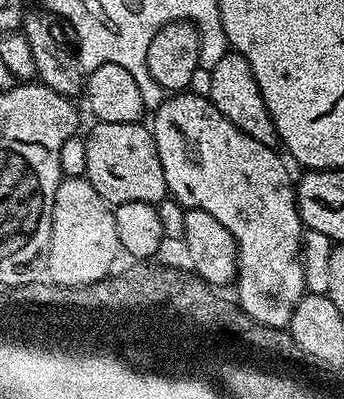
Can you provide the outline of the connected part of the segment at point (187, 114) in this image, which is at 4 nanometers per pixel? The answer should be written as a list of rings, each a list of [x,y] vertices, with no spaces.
[[[173,93],[168,97],[162,98],[161,104],[152,112],[153,123],[151,122],[151,130],[153,140],[159,149],[159,161],[163,161],[163,173],[165,180],[169,186],[168,194],[172,196],[178,203],[186,208],[197,208],[205,210],[215,220],[219,221],[228,229],[237,243],[237,273],[235,278],[235,286],[237,285],[237,294],[235,299],[240,304],[242,310],[246,312],[255,322],[261,323],[263,326],[288,328],[289,318],[293,316],[293,310],[297,307],[297,302],[301,300],[301,296],[306,294],[305,278],[303,277],[303,265],[301,264],[301,236],[303,234],[303,224],[301,214],[297,211],[297,197],[295,194],[294,184],[289,183],[289,175],[285,172],[286,160],[276,154],[274,148],[263,145],[259,141],[255,141],[255,137],[247,137],[247,133],[243,133],[239,129],[235,129],[235,125],[231,125],[231,121],[227,121],[227,117],[223,117],[223,113],[219,113],[219,109],[215,109],[215,105],[208,97],[204,95],[194,95],[192,93]]]

